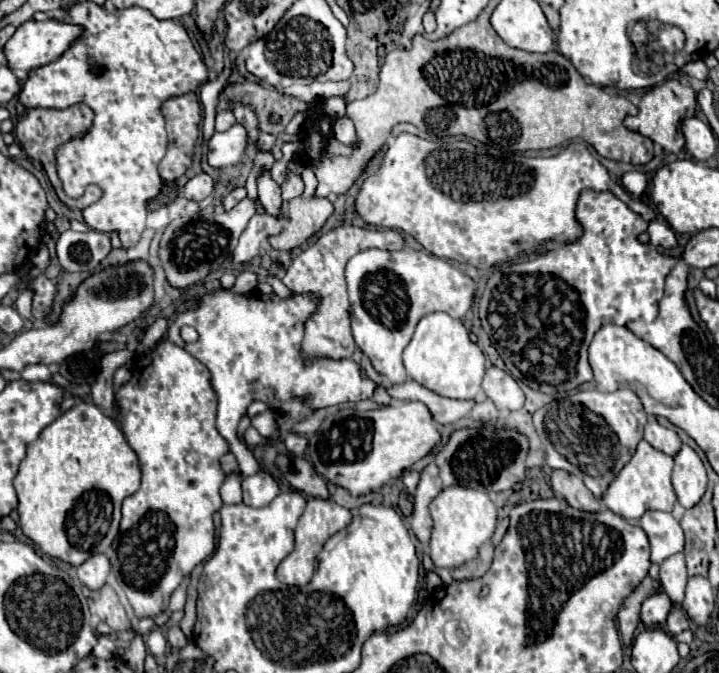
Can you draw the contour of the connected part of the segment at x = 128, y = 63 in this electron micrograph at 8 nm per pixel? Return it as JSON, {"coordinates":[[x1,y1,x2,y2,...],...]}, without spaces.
{"coordinates":[[93,2,75,4,67,10,67,22,81,24,85,30,77,42,57,60,33,70,19,92,19,102,25,108,63,108,77,102,85,102,93,108,95,118,91,128,75,140,67,140,57,150,57,174,69,190,69,196,83,196,89,184,103,188,101,200,83,210,83,218,89,228,99,232,119,230,121,244,133,246,139,242,141,232,145,230,147,218,147,200,155,198,161,192,163,180,157,174,157,166,167,150,168,137,165,120,159,112,163,102,173,96,183,96,195,92,207,80,207,66,201,56,195,52,193,42,179,20,159,20,143,8,125,8,109,10]]}

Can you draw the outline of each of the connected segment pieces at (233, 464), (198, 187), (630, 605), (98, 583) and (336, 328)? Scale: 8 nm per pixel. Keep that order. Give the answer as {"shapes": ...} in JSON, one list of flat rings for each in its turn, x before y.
{"shapes":[[[231,452,223,454,219,462,221,462,221,468,223,468,223,472,225,472,225,474,239,474,239,468,237,468,237,460,235,460,235,456,233,456]],[[199,172,185,184,187,200,203,200,213,192,213,178,207,172]],[[645,578,645,580,643,580,643,582,625,598,622,607,617,614,625,648,629,648,629,646,633,644,633,632,635,632,637,624,641,622,641,620,639,620,641,602,643,602,647,596,651,596,653,592,659,592,659,590,661,590,661,584,659,584,657,580]],[[105,554,89,556,81,566,77,566,77,576,87,588,101,588,111,572,111,562]],[[353,225,340,226,321,234,315,244,303,250,297,258,293,258,283,284,295,294,315,294,317,310,305,322,305,338,301,344,301,352,307,360,331,358,343,360,351,358,355,352,355,340,351,336,349,326,349,300,347,300,347,284,343,280,343,270,347,260,367,248,381,250,399,250,403,248,403,238,399,232,391,229,377,229,372,226,357,227]]]}

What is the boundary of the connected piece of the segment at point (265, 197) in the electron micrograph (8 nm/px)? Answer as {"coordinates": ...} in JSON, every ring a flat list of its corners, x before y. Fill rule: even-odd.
{"coordinates":[[261,170,257,174,257,188,259,188,259,202,269,214,279,214,283,208,281,200,281,186,271,178,269,170]]}

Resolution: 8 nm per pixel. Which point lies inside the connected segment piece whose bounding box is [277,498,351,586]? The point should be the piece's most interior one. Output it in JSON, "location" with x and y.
{"location":[322,518]}

